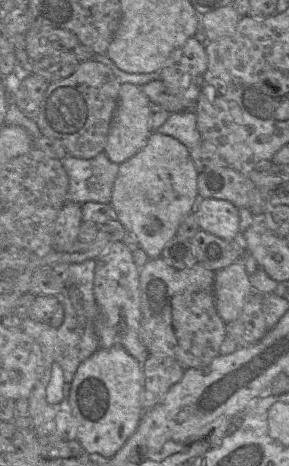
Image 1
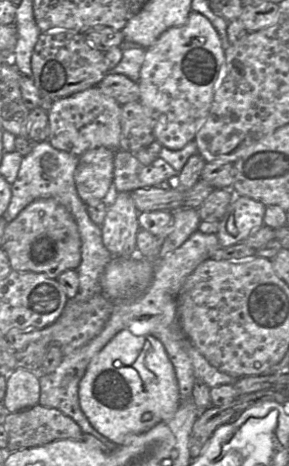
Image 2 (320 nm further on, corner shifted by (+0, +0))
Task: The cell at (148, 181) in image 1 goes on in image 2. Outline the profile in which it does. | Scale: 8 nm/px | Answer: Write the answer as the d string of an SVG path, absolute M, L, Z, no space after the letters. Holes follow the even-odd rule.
M129 330L117 333L90 361L79 383L79 403L90 424L118 446L128 435L147 432L176 413L181 397L173 365L163 344L152 335L135 335Z

